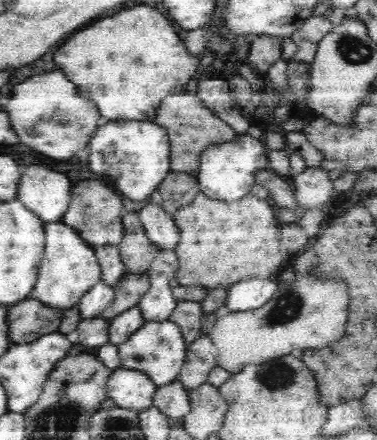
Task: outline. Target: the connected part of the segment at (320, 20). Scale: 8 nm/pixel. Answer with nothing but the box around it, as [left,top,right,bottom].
[290,16,333,63]

